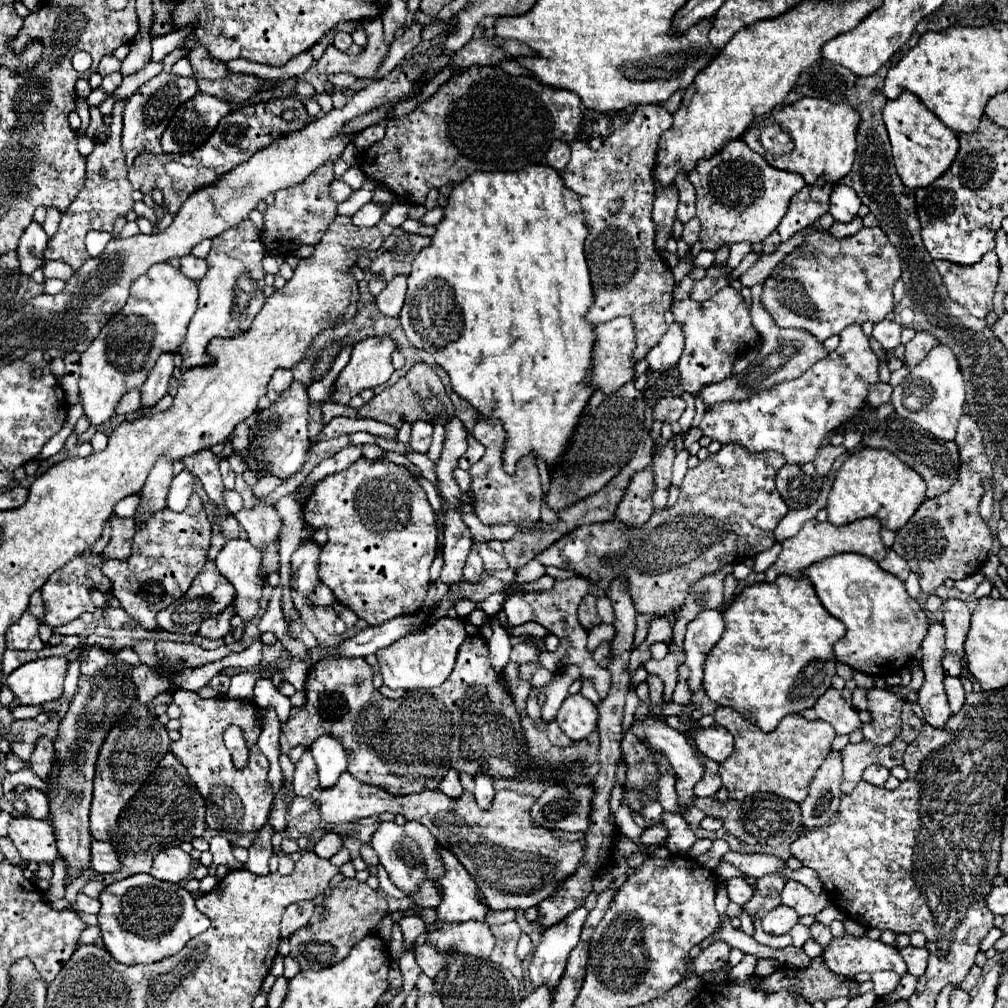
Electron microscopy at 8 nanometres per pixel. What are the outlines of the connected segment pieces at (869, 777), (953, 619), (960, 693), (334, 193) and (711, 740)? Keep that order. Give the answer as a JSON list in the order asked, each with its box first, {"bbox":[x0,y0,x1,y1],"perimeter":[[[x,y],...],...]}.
[{"bbox":[864,764,890,786],"perimeter":[[[880,764],[878,766],[870,766],[870,768],[866,768],[864,770],[864,780],[866,782],[870,782],[870,784],[874,784],[874,786],[884,786],[884,782],[888,780],[888,776],[890,776],[890,770],[888,768],[882,768]]]},{"bbox":[942,600,970,664],"perimeter":[[[946,600],[942,612],[944,612],[942,624],[946,626],[946,650],[948,654],[960,656],[962,664],[966,664],[964,642],[970,630],[970,612],[962,600]]]},{"bbox":[944,676,966,712],"perimeter":[[[946,676],[944,686],[946,686],[946,694],[948,694],[948,702],[950,702],[952,712],[958,712],[958,710],[962,708],[962,704],[964,704],[964,698],[966,698],[966,692],[964,692],[964,688],[962,688],[960,678]]]},{"bbox":[330,180,352,202],"perimeter":[[[334,180],[334,184],[330,186],[330,196],[336,200],[336,202],[344,202],[348,196],[352,194],[350,186],[342,180]]]},{"bbox":[694,724,734,762],"perimeter":[[[716,724],[710,728],[696,730],[694,732],[694,744],[698,746],[700,752],[704,752],[714,762],[724,762],[734,748],[734,738],[726,732],[726,728]]]}]

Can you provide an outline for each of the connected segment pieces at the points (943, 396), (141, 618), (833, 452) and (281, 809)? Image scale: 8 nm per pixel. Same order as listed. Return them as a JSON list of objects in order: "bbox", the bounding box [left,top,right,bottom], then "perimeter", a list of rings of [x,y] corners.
[{"bbox":[892,346,964,440],"perimeter":[[[936,346],[928,352],[928,356],[910,370],[910,374],[904,378],[900,386],[892,392],[892,404],[896,412],[902,418],[908,418],[928,430],[930,434],[942,438],[942,440],[954,440],[956,426],[960,416],[964,414],[964,378],[960,372],[960,366],[946,346]]]},{"bbox":[102,494,212,628],"perimeter":[[[192,494],[184,512],[156,512],[152,520],[148,520],[146,526],[136,532],[130,558],[106,560],[102,564],[102,572],[106,572],[106,578],[110,578],[112,594],[118,598],[120,606],[144,628],[158,628],[156,612],[168,608],[190,588],[194,576],[206,564],[210,540],[212,524],[198,494]]]},{"bbox":[814,444,846,476],"perimeter":[[[830,444],[830,446],[822,448],[822,450],[818,452],[816,460],[814,460],[814,466],[816,466],[818,476],[826,476],[826,472],[830,470],[830,466],[834,464],[834,460],[836,460],[842,452],[846,452],[844,446],[832,446],[832,444]]]},{"bbox":[270,788,286,830],"perimeter":[[[284,788],[278,792],[276,796],[276,804],[274,804],[274,812],[272,812],[272,818],[270,818],[270,824],[276,828],[276,830],[284,830],[286,828],[286,806],[284,806]]]}]

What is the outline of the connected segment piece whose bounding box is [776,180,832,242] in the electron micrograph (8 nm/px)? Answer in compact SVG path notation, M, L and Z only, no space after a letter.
M820 180L814 186L804 186L802 192L794 194L794 200L790 200L790 208L786 216L782 218L780 226L776 228L780 234L780 240L792 238L796 232L808 228L814 224L822 214L828 212L828 198L830 198L830 186L826 180Z

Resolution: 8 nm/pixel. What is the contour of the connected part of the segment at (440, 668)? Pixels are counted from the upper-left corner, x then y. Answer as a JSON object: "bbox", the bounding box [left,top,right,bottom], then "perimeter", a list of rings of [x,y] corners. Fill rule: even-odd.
{"bbox":[376,618,466,688],"perimeter":[[[440,618],[434,626],[426,628],[418,634],[406,634],[388,648],[382,648],[376,652],[382,680],[388,688],[434,688],[440,686],[452,672],[458,648],[462,646],[466,638],[464,620],[462,618]]]}

